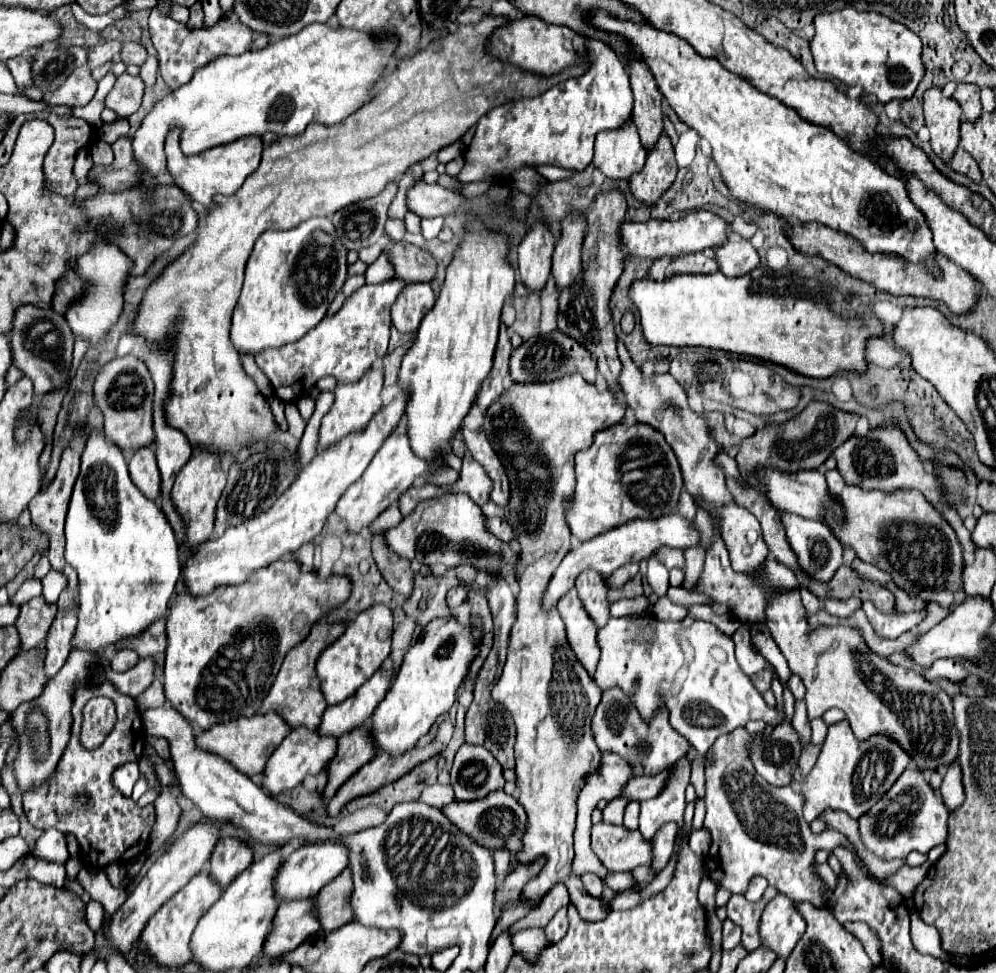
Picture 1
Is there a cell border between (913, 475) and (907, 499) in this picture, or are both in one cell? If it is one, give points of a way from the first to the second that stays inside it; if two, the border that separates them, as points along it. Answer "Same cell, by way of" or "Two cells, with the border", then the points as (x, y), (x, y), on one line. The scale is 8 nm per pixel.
Two cells, with the border (855, 485), (860, 486), (866, 491), (882, 490), (886, 493), (900, 489), (918, 490), (945, 517), (945, 520), (953, 529)

